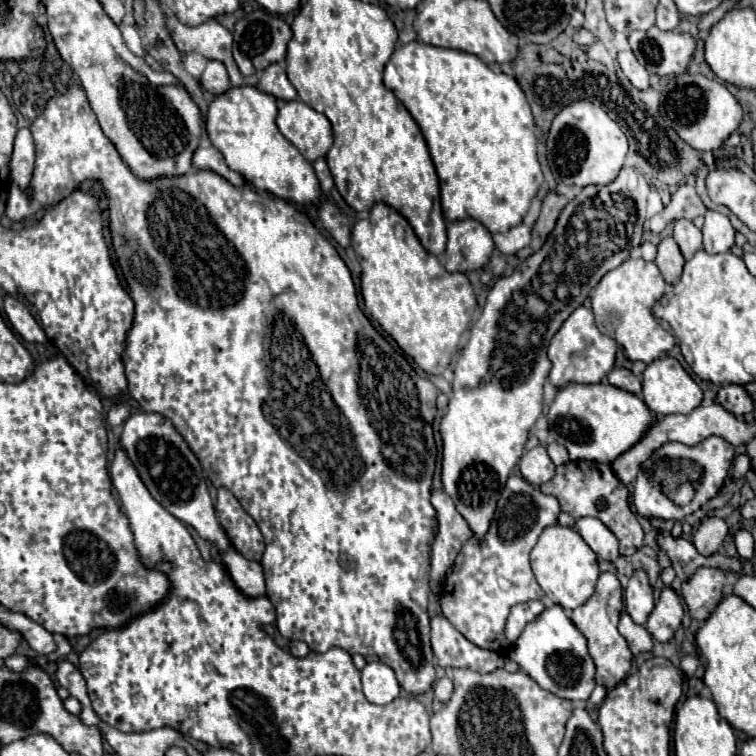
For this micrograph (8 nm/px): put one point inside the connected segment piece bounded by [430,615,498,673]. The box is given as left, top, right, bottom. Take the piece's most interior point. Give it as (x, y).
(452, 649)

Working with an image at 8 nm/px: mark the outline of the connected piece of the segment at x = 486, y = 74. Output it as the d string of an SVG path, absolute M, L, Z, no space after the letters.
M412 41L394 49L388 69L384 71L384 83L422 129L440 179L446 221L478 219L490 233L508 231L520 225L542 185L542 171L536 159L538 141L532 111L516 79L504 73L494 73L476 55Z

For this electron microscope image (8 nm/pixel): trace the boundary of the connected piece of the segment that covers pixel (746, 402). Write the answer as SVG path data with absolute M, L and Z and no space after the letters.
M722 385L718 395L716 395L716 401L726 409L730 411L732 415L748 415L754 411L754 401L752 397L744 391L742 385Z

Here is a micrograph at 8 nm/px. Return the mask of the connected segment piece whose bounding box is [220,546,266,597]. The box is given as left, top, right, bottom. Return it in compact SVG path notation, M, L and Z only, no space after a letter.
M232 546L220 557L224 567L232 575L232 581L236 583L236 587L240 587L240 591L244 591L244 595L260 597L260 595L266 593L264 575L262 575L260 563L244 559L242 554L238 553Z

